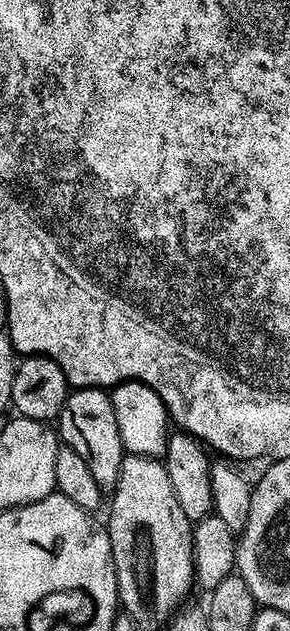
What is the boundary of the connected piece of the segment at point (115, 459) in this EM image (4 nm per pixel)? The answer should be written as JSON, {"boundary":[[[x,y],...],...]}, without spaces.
{"boundary":[[[106,388],[68,392],[67,401],[57,418],[57,433],[62,444],[77,451],[77,455],[89,463],[89,471],[93,479],[97,479],[99,488],[104,491],[114,490],[121,475],[125,450],[121,443],[121,431],[117,431],[117,415],[113,415],[110,392]]]}

